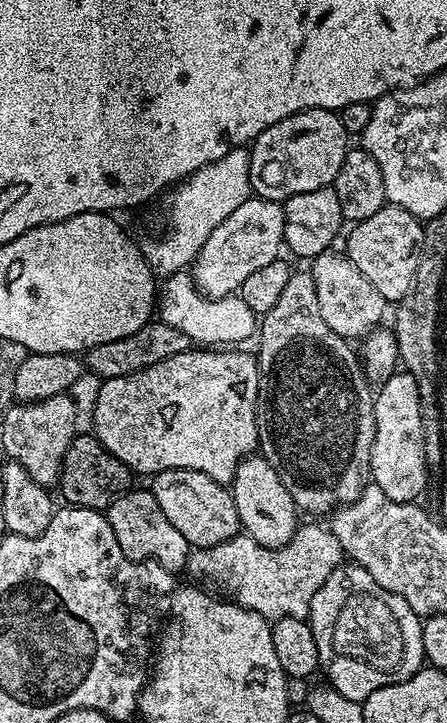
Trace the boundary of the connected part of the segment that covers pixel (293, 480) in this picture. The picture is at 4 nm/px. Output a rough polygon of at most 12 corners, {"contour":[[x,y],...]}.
{"contour":[[293,271],[258,324],[259,455],[301,513],[370,484],[374,392]]}

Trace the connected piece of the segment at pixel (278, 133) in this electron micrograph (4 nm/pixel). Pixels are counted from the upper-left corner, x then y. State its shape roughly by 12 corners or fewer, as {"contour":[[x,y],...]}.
{"contour":[[311,108],[251,141],[261,200],[335,185],[339,111]]}

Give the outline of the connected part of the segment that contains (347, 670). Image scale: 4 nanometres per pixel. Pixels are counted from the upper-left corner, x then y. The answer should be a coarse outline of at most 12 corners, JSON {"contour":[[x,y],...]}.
{"contour":[[341,564],[306,619],[320,668],[363,702],[425,663],[421,617]]}

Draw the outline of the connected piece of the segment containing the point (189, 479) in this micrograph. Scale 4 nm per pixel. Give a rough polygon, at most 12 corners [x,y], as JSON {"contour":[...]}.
{"contour":[[198,470],[151,477],[192,548],[241,535],[231,491]]}

